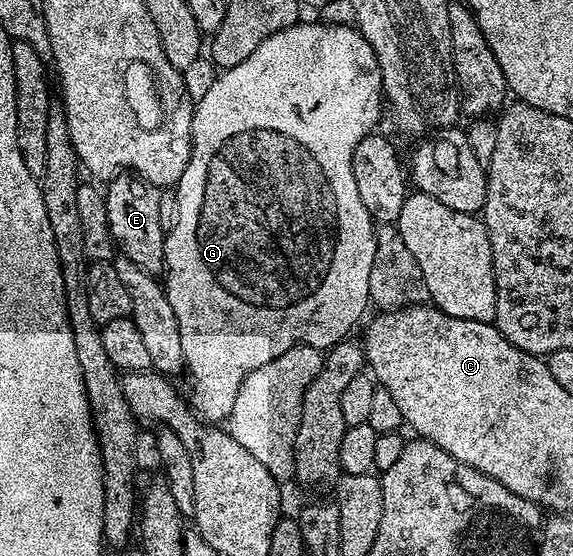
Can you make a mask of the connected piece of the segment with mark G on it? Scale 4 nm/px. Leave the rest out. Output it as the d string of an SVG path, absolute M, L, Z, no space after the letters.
M298 22L292 24L289 28L284 28L275 34L271 34L271 38L259 42L258 48L250 56L243 58L243 62L239 62L239 66L231 66L217 74L221 76L215 77L210 82L209 89L202 94L201 101L199 99L196 101L193 109L193 149L191 150L191 158L187 162L187 170L183 170L183 178L179 178L179 182L175 185L175 193L177 192L177 217L174 218L173 228L171 224L165 238L163 283L165 293L167 294L167 302L171 302L171 310L175 310L175 322L179 322L179 342L183 342L185 368L187 372L190 372L190 388L189 392L187 391L187 399L192 404L193 411L202 420L214 426L228 421L231 410L235 406L235 394L239 394L239 386L243 386L243 378L247 374L251 374L251 370L259 370L259 366L267 366L267 362L279 358L279 354L296 348L299 344L306 344L312 348L322 350L332 348L333 345L346 339L352 333L349 331L360 322L361 315L365 312L365 307L370 307L371 304L369 299L369 283L371 282L371 266L375 262L375 222L371 218L371 214L367 214L367 206L363 206L363 198L359 198L359 190L355 186L355 174L351 170L351 158L355 154L355 146L359 146L359 142L363 142L363 138L370 136L374 129L376 129L373 127L381 120L381 104L383 108L381 71L379 70L379 62L375 58L375 50L371 50L367 38L356 27L349 24L316 23L304 24L304 22Z

